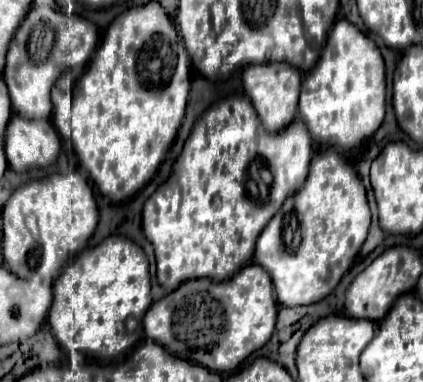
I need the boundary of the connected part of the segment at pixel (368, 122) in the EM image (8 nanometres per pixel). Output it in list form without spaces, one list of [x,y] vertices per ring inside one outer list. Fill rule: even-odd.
[[[338,20],[328,36],[316,68],[302,84],[298,116],[304,120],[316,144],[348,152],[380,128],[384,120],[384,108],[386,74],[376,42],[366,38],[348,20]]]

